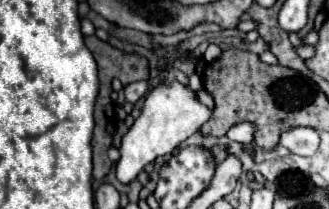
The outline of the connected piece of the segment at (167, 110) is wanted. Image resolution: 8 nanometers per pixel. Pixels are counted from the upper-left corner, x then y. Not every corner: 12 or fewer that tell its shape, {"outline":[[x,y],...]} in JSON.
{"outline":[[178,80],[154,86],[122,138],[130,184],[208,122],[212,110]]}

